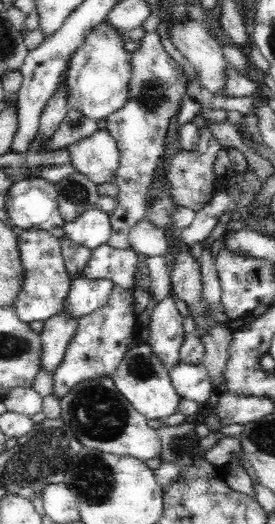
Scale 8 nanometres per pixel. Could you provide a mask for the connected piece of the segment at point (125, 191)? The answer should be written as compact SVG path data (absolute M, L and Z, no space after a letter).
M147 33L137 42L140 44L129 59L132 66L130 75L129 101L120 110L111 114L107 119L106 130L118 142L120 148L120 167L115 175L114 183L119 192L116 196L116 207L110 214L112 231L107 244L118 250L131 249L128 242L130 229L145 219L148 205L148 189L152 182L155 169L162 158L166 134L172 121L182 109L186 89L186 75L176 61L166 53L158 33Z

